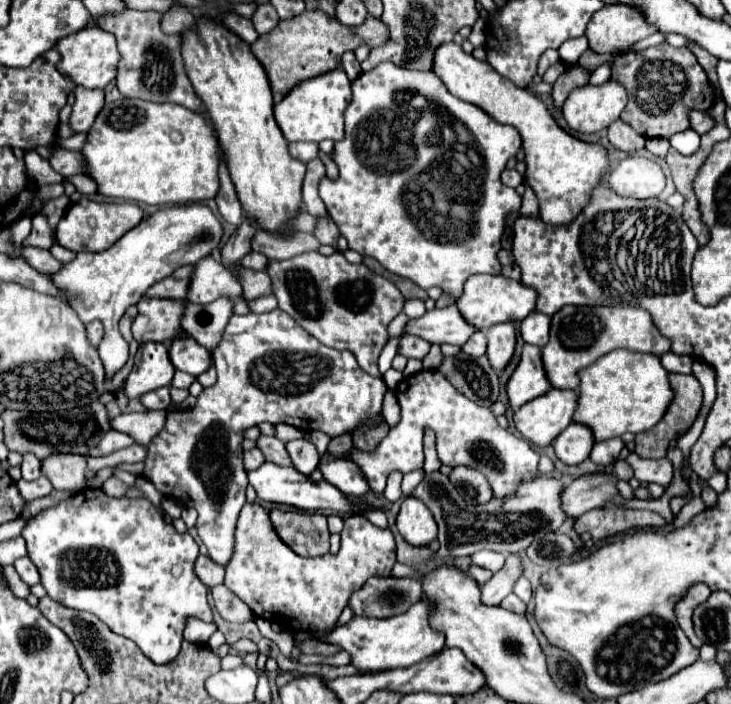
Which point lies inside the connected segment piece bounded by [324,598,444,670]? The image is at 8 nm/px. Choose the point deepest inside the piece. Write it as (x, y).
(399, 641)

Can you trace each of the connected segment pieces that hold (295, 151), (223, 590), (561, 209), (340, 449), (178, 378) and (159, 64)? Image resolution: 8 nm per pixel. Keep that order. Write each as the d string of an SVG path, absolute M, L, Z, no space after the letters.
M294 142L290 144L290 156L300 162L308 162L318 156L318 144L316 142Z
M214 586L212 588L212 598L214 598L216 610L220 612L220 616L224 616L224 620L234 622L234 624L244 624L244 622L254 620L254 614L250 612L248 604L242 602L226 586Z
M446 42L434 50L432 72L444 82L444 86L460 100L480 106L502 124L512 124L522 136L522 148L526 152L526 174L532 190L536 190L540 202L540 216L550 224L566 224L574 220L594 186L606 176L608 154L598 144L586 144L566 134L550 116L542 100L524 88L518 88L508 78L500 76L488 62L476 60L466 54L458 44Z
M338 436L334 440L330 440L328 444L328 454L332 456L338 456L338 458L344 458L344 460L350 460L350 454L354 450L354 444L352 444L352 438L350 436Z
M176 370L176 374L174 374L174 380L172 380L172 386L174 388L190 388L190 384L194 382L196 378L194 376L190 376L190 374L186 374L186 372L180 372L180 370Z
M124 10L118 14L106 14L94 18L94 24L106 32L112 32L118 40L118 90L126 98L140 98L150 102L174 102L194 112L204 112L200 98L196 96L192 82L186 74L182 60L182 36L164 34L160 30L162 14L154 10Z

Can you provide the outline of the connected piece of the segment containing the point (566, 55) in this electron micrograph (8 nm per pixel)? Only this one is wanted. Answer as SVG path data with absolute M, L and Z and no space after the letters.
M584 35L564 42L558 49L558 53L562 61L577 64L580 56L588 48L588 40Z

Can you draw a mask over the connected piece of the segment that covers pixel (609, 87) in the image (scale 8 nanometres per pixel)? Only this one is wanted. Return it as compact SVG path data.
M610 80L602 86L586 84L574 90L568 96L562 112L566 124L574 132L594 134L610 126L610 122L620 116L624 106L626 90L622 90L620 84L614 84L614 80Z

